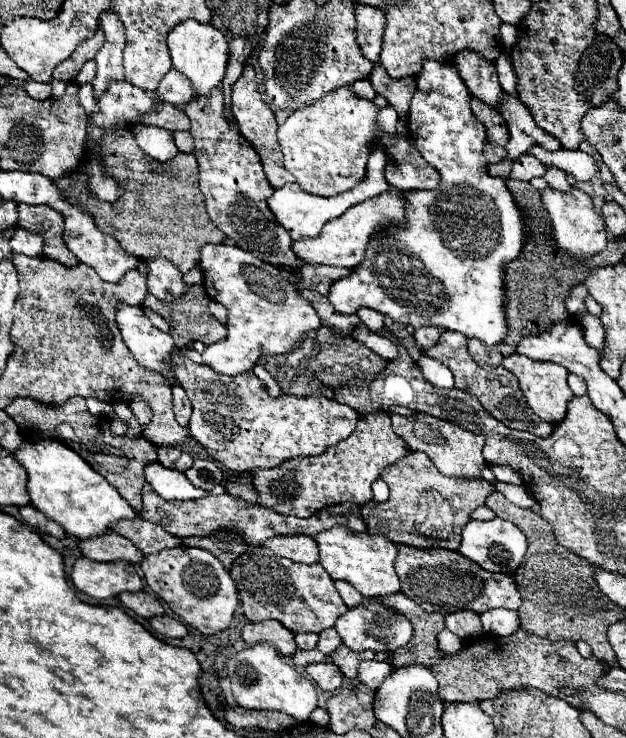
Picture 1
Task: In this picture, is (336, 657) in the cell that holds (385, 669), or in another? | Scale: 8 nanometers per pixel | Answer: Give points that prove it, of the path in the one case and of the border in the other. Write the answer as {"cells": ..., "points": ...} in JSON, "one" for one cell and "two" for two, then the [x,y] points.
{"cells":"two","points":[[358,677],[359,664],[367,660],[374,660]]}

